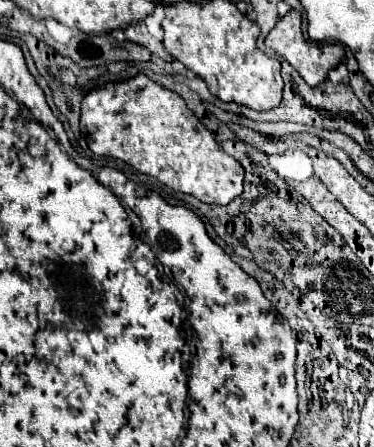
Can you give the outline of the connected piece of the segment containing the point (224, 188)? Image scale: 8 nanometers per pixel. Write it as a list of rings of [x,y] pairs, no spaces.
[[[139,74],[139,76],[129,78],[129,80],[107,82],[105,86],[93,88],[93,90],[83,98],[83,102],[81,102],[81,132],[83,132],[83,136],[85,136],[85,140],[87,140],[87,146],[91,148],[91,152],[101,154],[101,156],[113,156],[113,158],[119,158],[119,160],[131,164],[135,170],[139,170],[139,172],[143,172],[143,174],[147,174],[147,176],[157,178],[161,184],[169,186],[171,190],[191,194],[191,196],[195,196],[195,198],[207,202],[207,204],[221,204],[221,206],[223,206],[223,204],[229,204],[235,196],[239,196],[239,194],[243,192],[243,168],[241,168],[241,164],[239,164],[235,158],[231,158],[227,152],[223,152],[223,150],[219,148],[219,144],[213,140],[211,132],[209,132],[209,130],[205,128],[205,124],[201,124],[201,120],[199,120],[199,118],[187,108],[187,104],[183,102],[183,98],[181,98],[179,94],[175,94],[175,92],[163,88],[161,84],[157,84],[155,80],[151,80],[149,76]]]

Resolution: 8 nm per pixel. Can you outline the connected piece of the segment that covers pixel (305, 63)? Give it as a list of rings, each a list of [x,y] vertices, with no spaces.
[[[291,10],[287,16],[279,18],[275,28],[267,34],[265,46],[275,50],[283,60],[287,60],[293,68],[297,68],[297,72],[309,86],[319,86],[321,82],[325,82],[327,72],[343,62],[343,46],[341,44],[327,42],[327,44],[321,44],[321,48],[319,48],[317,44],[309,44],[305,40],[305,36],[301,32],[301,12],[297,12],[297,10]]]

